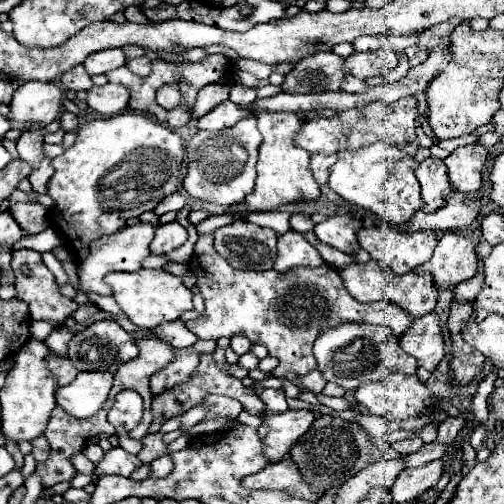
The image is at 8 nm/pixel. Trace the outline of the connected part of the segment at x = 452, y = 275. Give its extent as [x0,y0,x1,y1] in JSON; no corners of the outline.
[417,230,477,288]

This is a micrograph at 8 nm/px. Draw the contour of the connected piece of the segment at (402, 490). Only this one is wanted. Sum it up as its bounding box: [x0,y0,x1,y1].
[393,460,443,502]

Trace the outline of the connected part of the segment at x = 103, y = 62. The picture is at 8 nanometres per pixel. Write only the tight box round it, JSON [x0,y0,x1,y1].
[83,48,125,74]

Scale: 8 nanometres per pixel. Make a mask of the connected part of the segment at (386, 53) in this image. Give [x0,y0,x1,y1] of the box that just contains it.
[345,48,399,80]

